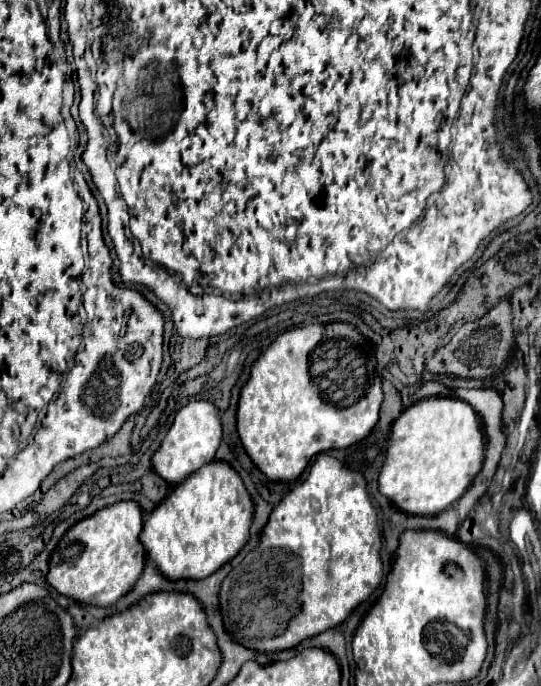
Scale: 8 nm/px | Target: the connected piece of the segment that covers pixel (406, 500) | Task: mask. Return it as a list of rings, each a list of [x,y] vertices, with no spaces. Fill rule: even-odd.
[[[433,396],[413,402],[393,420],[389,438],[379,492],[407,514],[439,514],[469,488],[483,466],[485,444],[479,416],[457,398]]]

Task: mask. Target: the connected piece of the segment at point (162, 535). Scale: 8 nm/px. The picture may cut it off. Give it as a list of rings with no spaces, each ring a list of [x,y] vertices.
[[[209,462],[201,466],[191,478],[185,478],[175,490],[149,514],[141,530],[141,544],[147,556],[157,564],[159,572],[169,580],[201,580],[217,572],[225,562],[229,562],[249,540],[249,526],[253,518],[253,502],[243,486],[241,476],[227,462]]]

